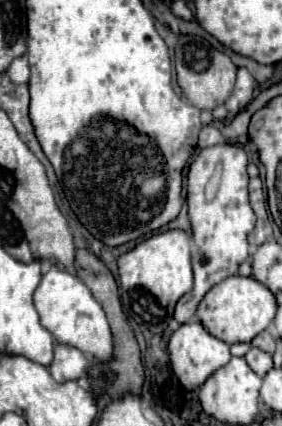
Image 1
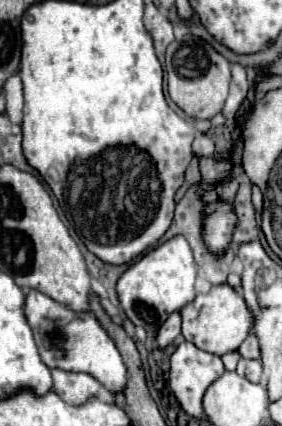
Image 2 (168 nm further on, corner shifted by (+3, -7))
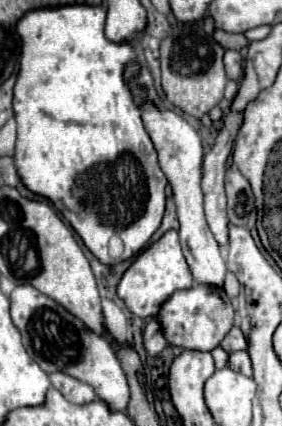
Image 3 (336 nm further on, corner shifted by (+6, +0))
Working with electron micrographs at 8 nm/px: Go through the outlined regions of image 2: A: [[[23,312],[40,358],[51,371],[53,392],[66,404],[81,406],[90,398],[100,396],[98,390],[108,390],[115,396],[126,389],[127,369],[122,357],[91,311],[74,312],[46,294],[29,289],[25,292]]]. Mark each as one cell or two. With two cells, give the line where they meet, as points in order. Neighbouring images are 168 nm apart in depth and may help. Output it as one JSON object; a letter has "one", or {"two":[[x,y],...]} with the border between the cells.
{"A":{"two":[[51,371],[57,367],[65,371],[87,373],[99,383],[102,389]]}}

